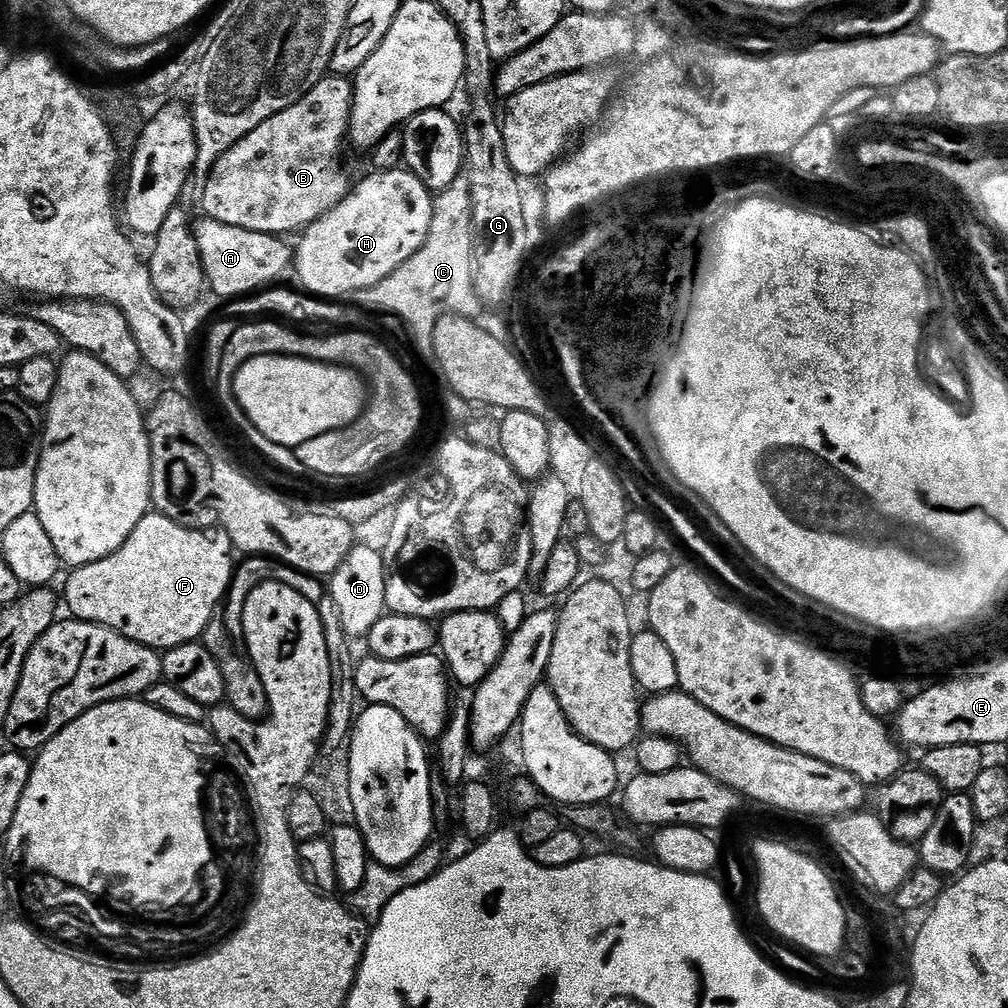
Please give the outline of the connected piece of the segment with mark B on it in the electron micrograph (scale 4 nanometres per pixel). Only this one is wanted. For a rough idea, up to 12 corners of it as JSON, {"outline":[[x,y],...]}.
{"outline":[[329,74],[203,183],[203,215],[283,237],[350,191],[353,81]]}

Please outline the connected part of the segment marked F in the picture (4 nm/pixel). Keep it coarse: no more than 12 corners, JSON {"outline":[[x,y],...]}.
{"outline":[[152,510],[69,571],[73,617],[148,648],[199,641],[232,539]]}

